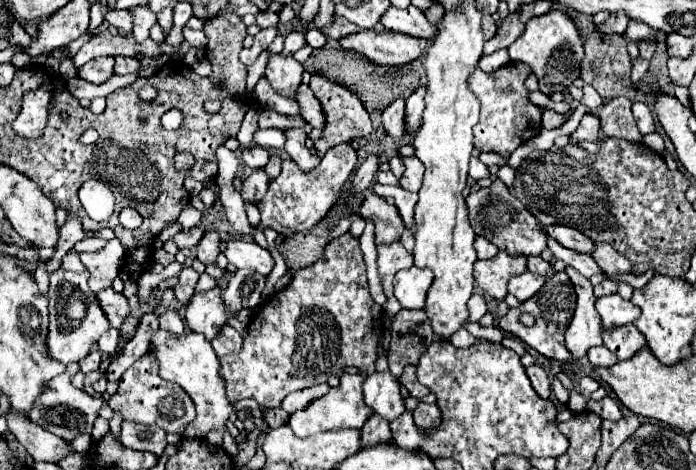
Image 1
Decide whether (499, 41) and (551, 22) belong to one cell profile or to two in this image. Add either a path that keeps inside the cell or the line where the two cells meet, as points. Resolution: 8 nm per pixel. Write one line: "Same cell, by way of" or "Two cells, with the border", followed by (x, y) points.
Two cells, with the border (508, 48), (522, 35), (526, 23), (532, 17), (549, 13), (555, 8)

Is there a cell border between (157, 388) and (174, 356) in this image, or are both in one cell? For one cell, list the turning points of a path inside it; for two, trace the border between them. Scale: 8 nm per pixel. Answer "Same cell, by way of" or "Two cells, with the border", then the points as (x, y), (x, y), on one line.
Two cells, with the border (149, 352), (158, 360), (159, 376), (166, 381), (180, 386), (181, 390), (184, 390), (185, 394), (188, 394), (189, 398), (192, 399), (193, 406)

